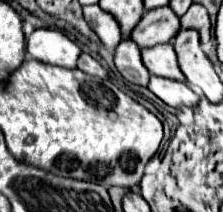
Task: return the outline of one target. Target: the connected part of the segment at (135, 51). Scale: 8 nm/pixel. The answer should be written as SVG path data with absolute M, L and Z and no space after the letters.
M122 39L122 43L116 47L114 63L126 81L130 81L134 85L142 85L142 87L146 87L146 83L150 81L150 73L148 73L146 65L142 63L140 47L134 41Z

